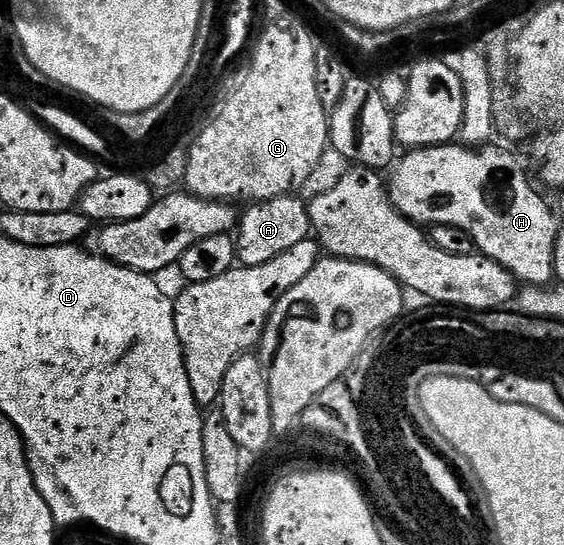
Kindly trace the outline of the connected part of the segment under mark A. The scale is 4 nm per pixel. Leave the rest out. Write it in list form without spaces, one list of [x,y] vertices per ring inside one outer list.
[[[293,193],[253,202],[249,206],[252,208],[239,216],[239,224],[234,231],[239,266],[266,265],[266,261],[274,261],[274,257],[286,253],[286,249],[299,245],[313,234],[308,203],[298,196],[299,194]]]

